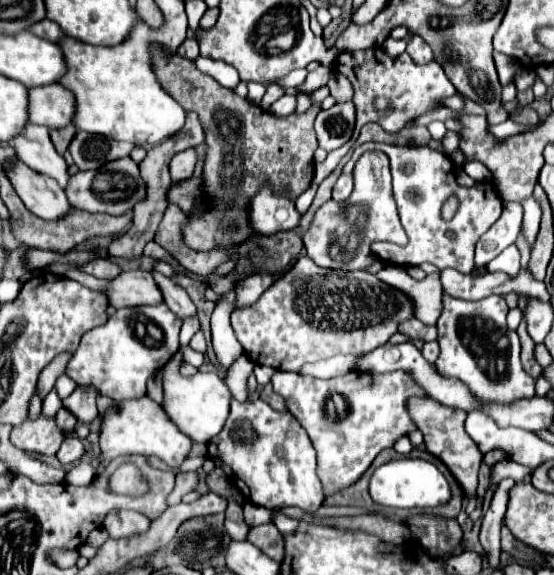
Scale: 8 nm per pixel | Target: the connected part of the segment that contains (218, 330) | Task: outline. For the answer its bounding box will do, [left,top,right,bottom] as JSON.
[211,281,243,369]

